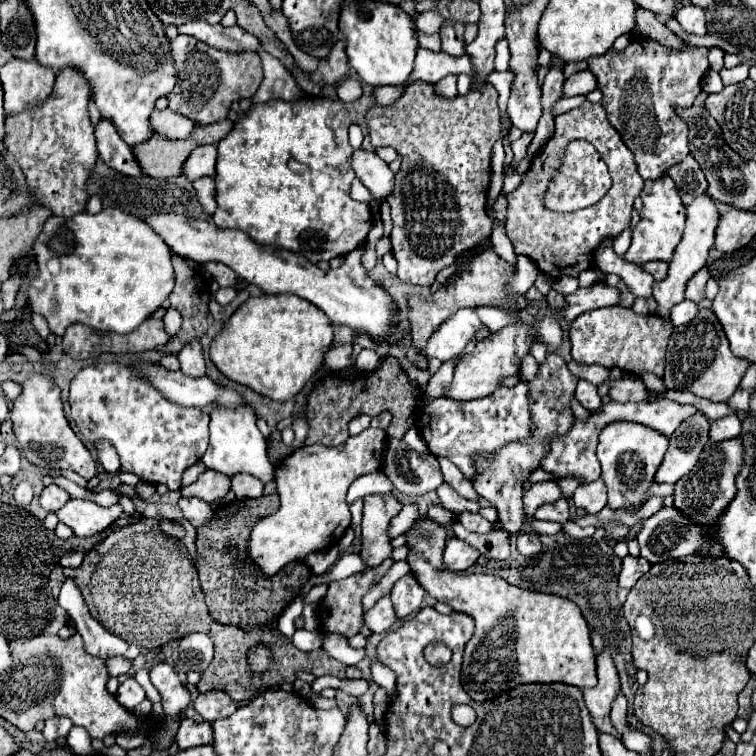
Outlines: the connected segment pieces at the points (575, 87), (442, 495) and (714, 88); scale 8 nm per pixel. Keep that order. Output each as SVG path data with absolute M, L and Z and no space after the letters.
M589 70L577 72L569 76L563 84L563 96L577 96L577 94L587 94L597 88L597 80Z
M445 482L437 488L437 496L439 496L439 500L441 500L441 506L447 508L447 510L451 510L451 512L455 512L455 514L465 512L465 510L469 510L469 512L479 512L479 504L477 504L477 502L461 498L461 496L459 496L453 488L449 488L449 484L445 484Z
M709 70L707 72L707 76L705 76L705 80L703 80L703 90L705 92L721 92L723 90L723 82L721 82L721 76L717 74L717 72L713 72L713 70Z

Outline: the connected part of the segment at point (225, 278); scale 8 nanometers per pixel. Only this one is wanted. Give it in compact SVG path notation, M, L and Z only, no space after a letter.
M209 262L209 264L205 264L205 270L207 270L207 272L217 280L217 284L223 286L223 288L227 288L227 286L235 286L235 282L237 282L235 272L233 272L231 268L227 268L225 264Z

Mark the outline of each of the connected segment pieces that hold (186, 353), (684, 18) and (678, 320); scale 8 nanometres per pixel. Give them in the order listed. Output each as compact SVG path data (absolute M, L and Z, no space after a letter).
M201 340L187 342L181 348L181 352L177 354L177 358L179 358L183 374L187 374L191 378L205 376L205 360L203 360L203 350L201 350Z
M687 4L687 6L683 6L683 8L677 12L675 18L679 20L679 24L681 24L687 32L697 34L697 36L707 34L707 22L705 22L705 12L703 12L703 8L697 8L697 6L693 6L693 4Z
M683 300L679 304L675 304L675 308L671 308L671 316L669 320L675 324L675 326L681 326L681 324L687 324L695 318L695 314L699 312L697 304L691 302L691 300Z

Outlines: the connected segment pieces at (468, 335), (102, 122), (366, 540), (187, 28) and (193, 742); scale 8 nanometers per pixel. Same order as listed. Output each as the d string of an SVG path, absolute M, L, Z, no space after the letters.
M463 308L451 316L451 320L445 320L429 338L427 346L421 350L429 360L437 358L441 362L453 358L455 354L461 354L465 344L475 336L481 322L473 308Z
M99 118L95 126L95 138L97 138L97 152L109 168L123 172L127 176L143 174L139 170L139 164L133 156L131 146L119 138L119 134L115 132L115 126L109 120Z
M367 496L363 508L363 550L361 558L371 566L379 566L393 552L387 528L393 516L399 514L403 504L397 496Z
M193 20L183 26L177 26L179 34L193 36L209 46L231 50L231 52L243 52L243 50L257 50L259 40L243 30L241 26L231 26L225 28L221 24L205 24L203 20Z
M183 718L181 720L181 726L177 730L177 736L175 736L177 744L181 750L187 750L187 748L193 748L193 746L203 746L203 744L211 744L213 742L213 730L211 730L211 724L209 722L193 722L191 718Z

